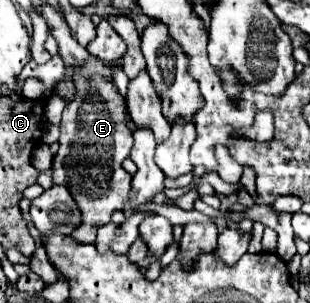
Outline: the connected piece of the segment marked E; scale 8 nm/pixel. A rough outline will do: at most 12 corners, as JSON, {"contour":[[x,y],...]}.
{"contour":[[77,83],[53,181],[83,213],[73,239],[129,199],[133,147],[115,83]]}

